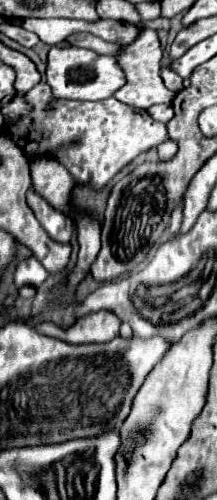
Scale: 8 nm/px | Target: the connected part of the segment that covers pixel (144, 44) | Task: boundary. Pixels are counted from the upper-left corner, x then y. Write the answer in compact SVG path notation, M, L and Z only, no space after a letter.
M141 28L139 38L125 46L123 52L117 56L125 76L127 76L127 84L123 88L119 88L119 92L115 92L115 98L129 104L131 108L141 108L147 110L153 104L161 104L161 102L173 102L175 92L167 90L161 76L159 76L159 64L161 64L161 46L159 46L159 38L157 32L151 28Z

